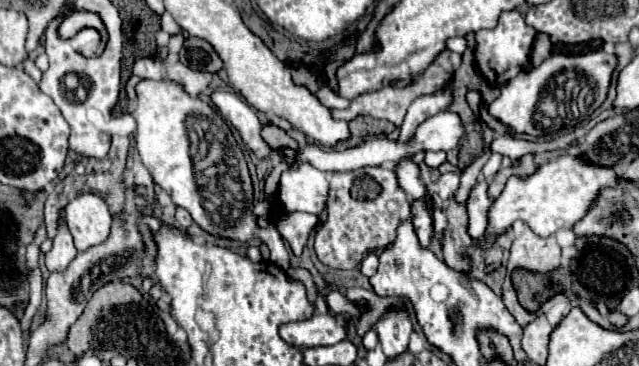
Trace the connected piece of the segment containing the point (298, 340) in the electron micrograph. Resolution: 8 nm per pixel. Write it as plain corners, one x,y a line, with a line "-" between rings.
316,313
308,321
288,323
280,327
280,337
296,347
322,347
322,345
336,345
344,341
348,335
348,321
342,315

